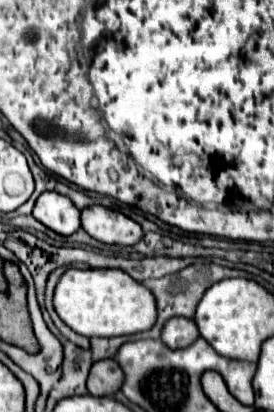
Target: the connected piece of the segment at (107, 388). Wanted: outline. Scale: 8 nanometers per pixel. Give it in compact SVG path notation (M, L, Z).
M116 360L94 362L88 376L88 392L92 396L114 396L122 388L124 372Z

